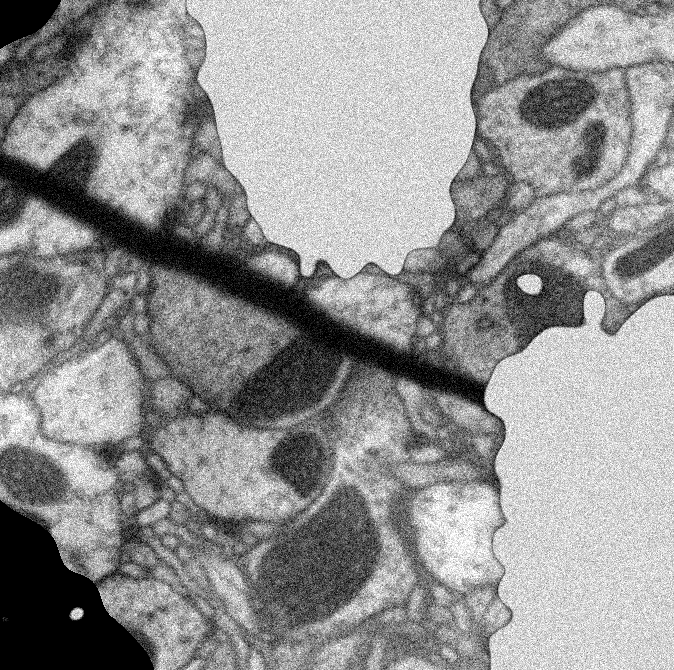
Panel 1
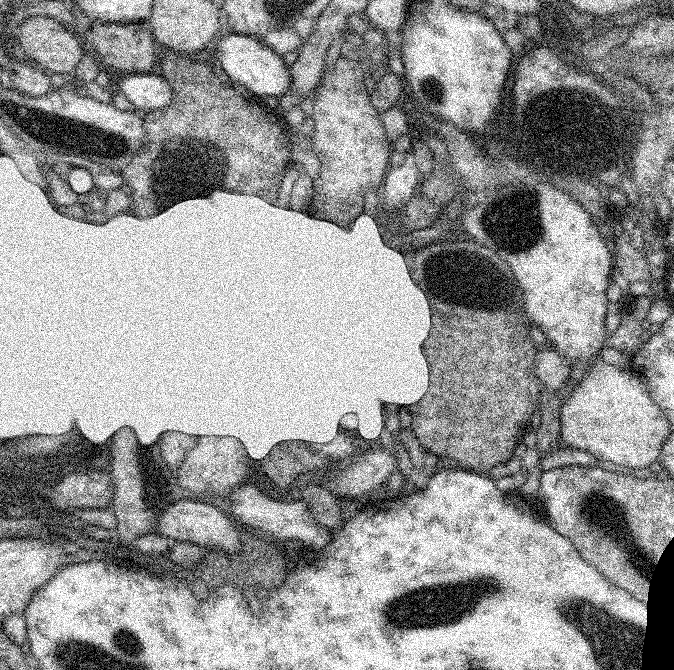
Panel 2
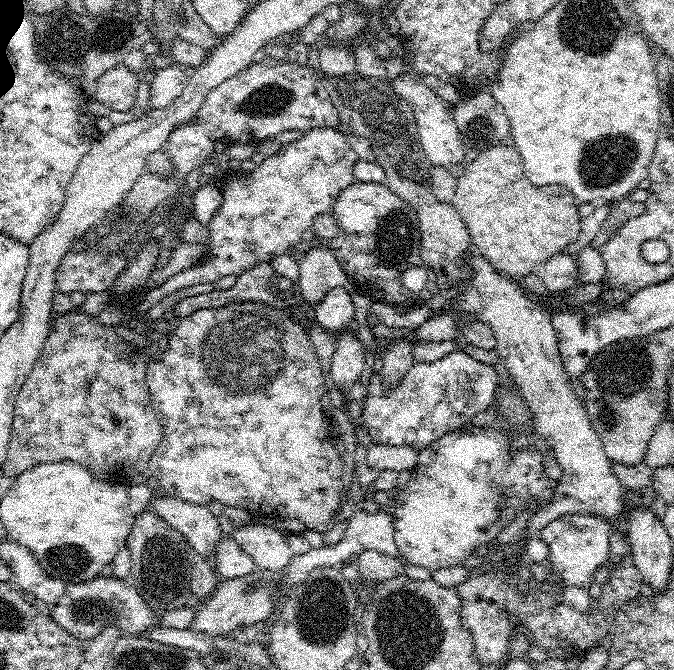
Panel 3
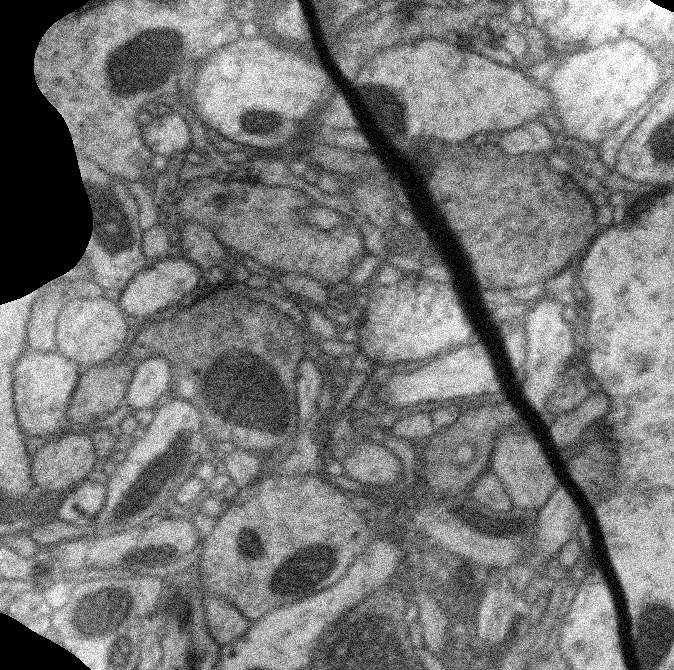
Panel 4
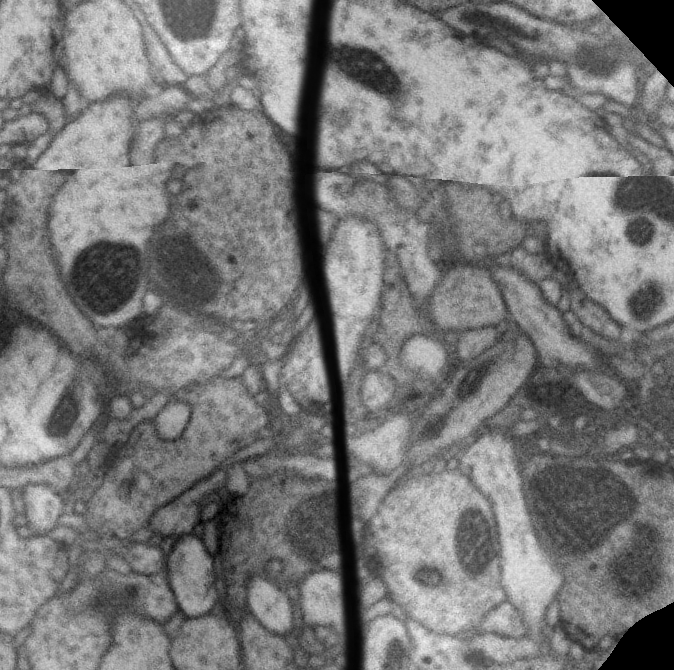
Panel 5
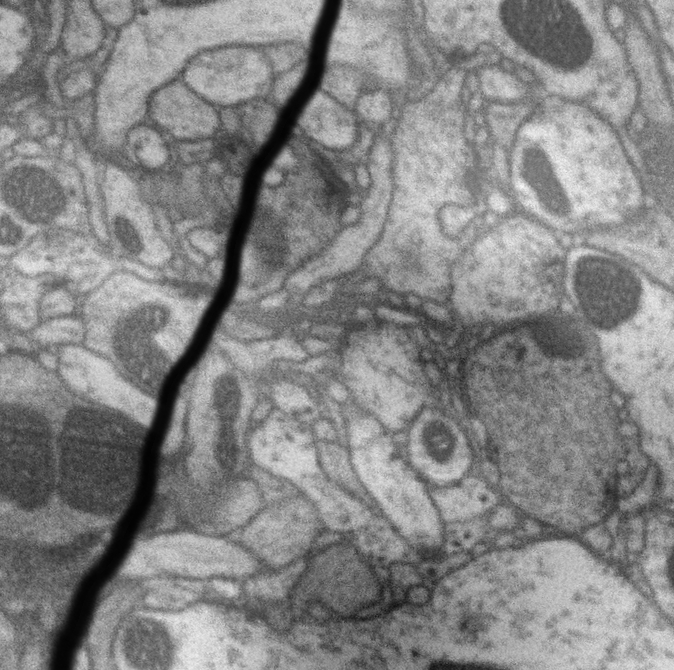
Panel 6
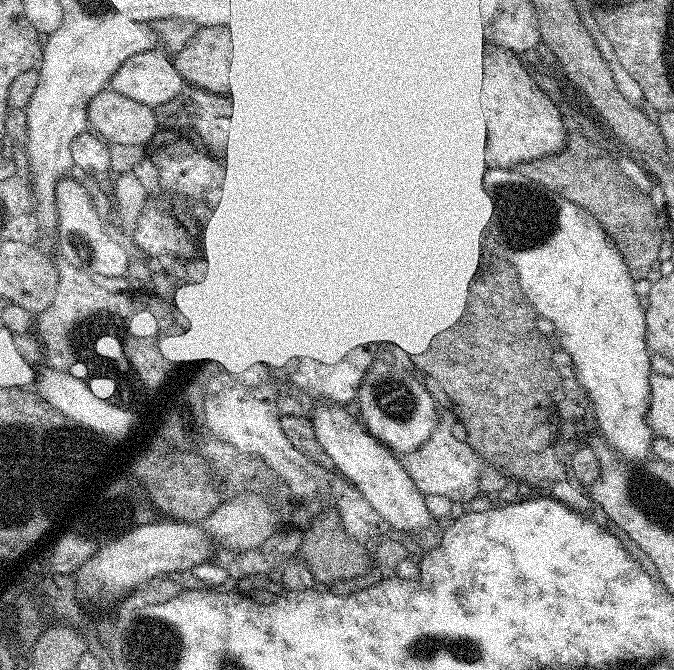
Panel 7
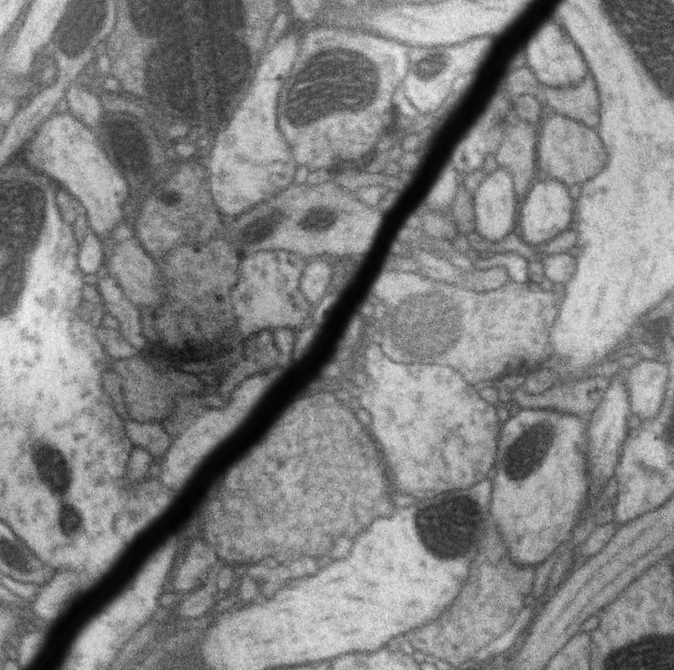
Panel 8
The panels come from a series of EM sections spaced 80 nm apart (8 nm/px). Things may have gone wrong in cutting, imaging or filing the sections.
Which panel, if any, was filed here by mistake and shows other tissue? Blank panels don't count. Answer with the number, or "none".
3

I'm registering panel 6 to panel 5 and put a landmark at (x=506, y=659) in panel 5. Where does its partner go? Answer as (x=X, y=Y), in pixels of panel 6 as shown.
(x=47, y=298)

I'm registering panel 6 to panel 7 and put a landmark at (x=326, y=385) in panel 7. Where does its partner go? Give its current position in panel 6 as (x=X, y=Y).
(x=372, y=418)

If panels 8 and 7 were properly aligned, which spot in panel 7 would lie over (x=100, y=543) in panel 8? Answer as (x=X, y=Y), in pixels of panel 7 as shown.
(x=485, y=631)

